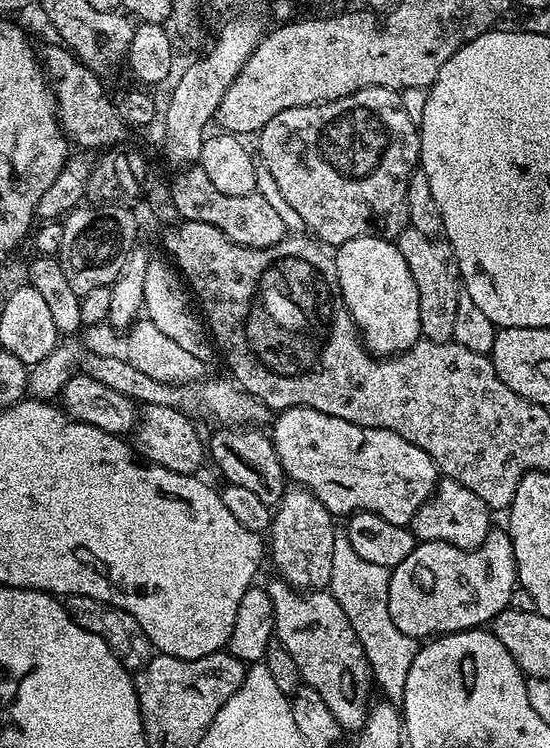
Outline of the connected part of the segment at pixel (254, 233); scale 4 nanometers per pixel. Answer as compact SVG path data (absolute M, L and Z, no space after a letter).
M188 166L177 172L180 173L176 181L171 181L170 189L173 206L177 208L181 221L193 220L218 226L218 230L222 230L228 240L233 244L241 244L243 248L269 248L284 240L286 229L283 214L266 197L260 196L259 191L245 196L222 194L222 190L216 189L210 183L210 178L206 178L206 170L198 166Z

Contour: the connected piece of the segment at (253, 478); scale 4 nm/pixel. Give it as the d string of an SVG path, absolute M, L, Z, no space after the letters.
M220 426L215 429L212 441L209 439L206 444L210 453L210 460L216 463L216 468L225 477L227 483L234 486L243 486L251 490L257 498L262 498L270 506L279 504L284 496L286 477L284 467L276 453L276 447L272 444L271 435L262 433L260 430L237 430L227 426Z

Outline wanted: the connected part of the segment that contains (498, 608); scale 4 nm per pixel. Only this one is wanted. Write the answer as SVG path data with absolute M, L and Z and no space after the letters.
M493 530L474 549L462 550L446 542L425 540L417 543L414 550L398 566L391 569L388 587L390 618L402 634L417 638L435 638L449 632L466 632L470 628L487 625L498 613L509 607L511 595L518 591L514 546L507 531Z

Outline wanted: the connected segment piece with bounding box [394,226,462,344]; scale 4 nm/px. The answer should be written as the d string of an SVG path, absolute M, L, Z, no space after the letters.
M411 226L403 228L395 237L397 250L406 258L414 286L418 286L418 318L420 335L434 344L446 344L454 334L454 314L458 310L458 294L462 290L462 281L456 255L447 240L427 236L414 230Z

